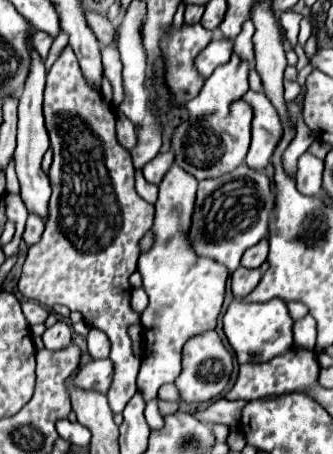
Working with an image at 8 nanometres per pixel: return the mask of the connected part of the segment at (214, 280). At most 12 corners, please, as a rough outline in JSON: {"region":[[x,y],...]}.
{"region":[[197,180],[159,184],[137,270],[145,400],[181,374],[185,342],[215,328],[229,270],[187,240]]}

